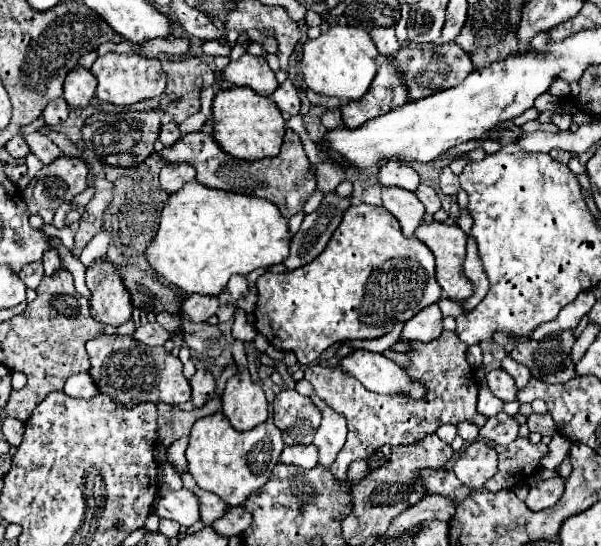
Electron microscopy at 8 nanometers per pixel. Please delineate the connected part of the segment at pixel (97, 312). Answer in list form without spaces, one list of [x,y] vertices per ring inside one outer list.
[[[95,261],[87,269],[87,287],[91,291],[91,315],[103,325],[119,327],[131,319],[131,297],[109,261]]]

